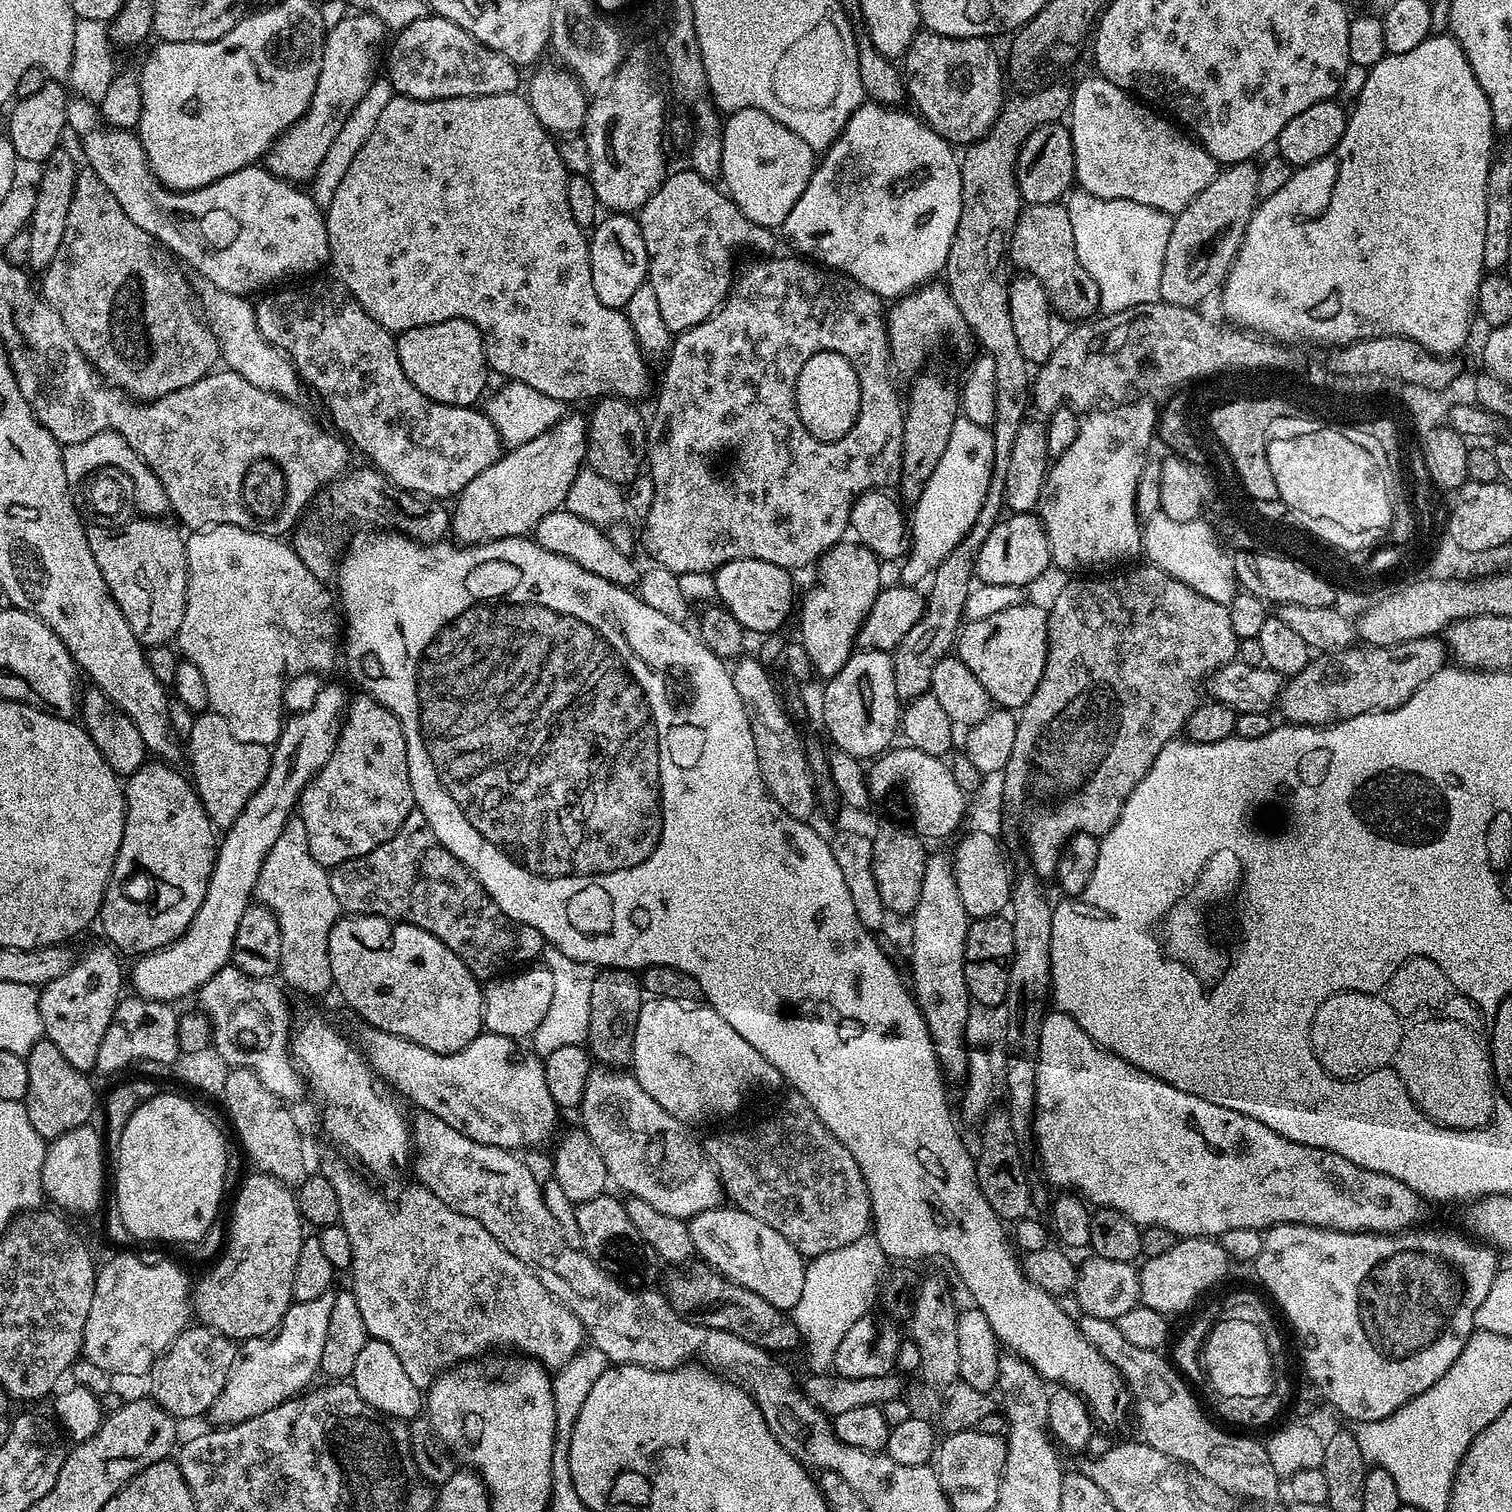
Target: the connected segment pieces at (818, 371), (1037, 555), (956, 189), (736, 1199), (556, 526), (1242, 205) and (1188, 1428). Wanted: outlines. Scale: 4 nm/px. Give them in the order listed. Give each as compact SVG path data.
M843 351L819 352L806 358L796 383L796 409L804 429L822 442L834 442L855 426L860 409L860 375Z
M1017 512L1001 519L976 555L975 575L979 583L1024 588L1032 584L1052 564L1044 521L1032 512Z
M865 102L858 110L854 110L840 136L819 157L806 190L798 198L798 202L794 202L794 210L790 210L782 225L782 232L792 239L792 244L800 251L797 253L801 257L854 278L862 286L866 286L866 290L881 298L907 296L909 292L915 292L917 288L935 281L943 273L944 263L950 254L950 242L954 242L954 230L958 230L958 218L962 214L960 162L957 153L952 153L955 152L953 145L943 140L931 126L920 119L919 115L911 111L910 113L900 111L904 110L875 102Z
M789 1091L787 1095L769 1120L760 1120L753 1128L740 1128L737 1132L720 1132L708 1141L705 1139L702 1147L718 1174L725 1197L746 1214L762 1218L766 1226L774 1226L794 1250L811 1258L830 1254L830 1250L838 1250L838 1246L848 1246L869 1235L872 1203L862 1170L858 1170L858 1162L854 1162L854 1154L826 1130L802 1094Z
M564 506L557 508L555 512L546 514L536 524L534 539L538 546L559 556L570 558L575 564L582 566L582 570L586 570L590 574L598 574L600 578L614 582L619 588L631 589L640 579L641 569L636 568L635 559L618 550L603 527L580 518L578 514L568 512Z
M1252 160L1221 167L1214 182L1210 182L1194 202L1175 213L1166 258L1162 258L1160 299L1175 304L1202 302L1227 281L1258 203L1259 173L1259 167Z
M1081 1315L1078 1323L1086 1342L1090 1346L1094 1346L1094 1350L1098 1350L1098 1354L1102 1354L1102 1358L1106 1358L1106 1362L1110 1362L1120 1371L1120 1377L1124 1379L1134 1412L1136 1408L1136 1420L1140 1423L1138 1436L1141 1441L1153 1447L1154 1450L1160 1450L1162 1454L1168 1455L1170 1459L1176 1460L1177 1463L1193 1473L1196 1471L1198 1475L1205 1476L1210 1483L1217 1484L1218 1487L1225 1488L1228 1492L1233 1492L1236 1496L1245 1496L1248 1500L1272 1500L1275 1498L1278 1477L1268 1457L1267 1447L1261 1441L1259 1444L1258 1441L1251 1440L1248 1437L1251 1435L1236 1434L1240 1436L1231 1436L1230 1433L1223 1432L1223 1430L1228 1430L1221 1427L1219 1423L1216 1423L1217 1425L1211 1424L1207 1414L1200 1409L1195 1394L1187 1388L1189 1385L1186 1383L1185 1377L1177 1371L1173 1361L1167 1355L1160 1356L1162 1354L1159 1351L1134 1346L1118 1330L1114 1320Z

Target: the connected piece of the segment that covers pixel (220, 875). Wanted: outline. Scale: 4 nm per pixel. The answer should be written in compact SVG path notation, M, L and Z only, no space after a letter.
M324 684L316 692L312 705L305 712L297 716L289 715L284 722L284 728L280 731L280 737L271 745L272 761L267 780L256 793L246 802L246 806L234 818L234 822L223 833L216 850L216 861L212 867L212 877L206 890L206 898L202 898L202 906L198 906L198 914L190 922L190 926L173 944L167 944L165 948L159 948L157 952L149 952L135 961L130 972L130 984L133 984L135 995L143 996L146 1000L162 1000L165 1002L177 1002L183 996L199 993L199 990L207 980L212 978L218 970L229 967L232 958L232 946L234 934L238 932L238 921L248 909L253 899L258 874L264 865L264 859L270 854L270 846L278 842L278 834L288 825L294 809L300 803L300 796L304 788L322 770L326 764L326 758L332 753L336 745L336 735L340 732L342 717L350 703L350 692L347 692L340 684Z

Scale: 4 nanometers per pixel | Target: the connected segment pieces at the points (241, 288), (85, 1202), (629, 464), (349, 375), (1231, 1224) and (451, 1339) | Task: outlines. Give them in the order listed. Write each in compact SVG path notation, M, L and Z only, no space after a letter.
M73 99L70 104L70 124L73 129L80 128L80 148L88 159L85 160L87 167L92 168L94 174L102 178L102 186L106 186L106 190L118 198L118 206L126 210L126 218L130 218L134 226L142 226L142 230L146 230L146 234L150 234L157 245L164 247L165 244L174 255L181 256L198 275L208 279L205 281L211 287L248 298L253 295L251 292L259 293L269 286L279 285L283 276L312 272L319 264L329 263L325 213L303 187L276 177L266 167L249 166L234 174L226 174L218 178L218 182L193 192L173 192L161 184L152 172L139 135L126 128L104 127L97 105L89 100Z
M92 1126L75 1128L47 1145L48 1153L42 1168L44 1195L49 1201L52 1199L57 1204L53 1204L57 1209L63 1210L65 1213L92 1212L99 1206L100 1199L104 1196L104 1152L106 1153L106 1144L101 1133L97 1132L92 1129Z
M618 396L597 399L592 406L592 412L587 413L587 467L616 485L627 486L641 475L646 464L648 433L645 417L640 417L637 405L633 401L621 400Z
M335 278L312 280L309 284L298 285L297 288L283 288L269 291L267 294L264 294L269 294L269 296L261 295L259 297L261 300L257 299L255 301L254 307L258 330L262 330L262 338L266 342L270 342L275 348L281 348L291 358L292 365L295 366L301 380L304 381L311 391L313 388L320 395L320 400L324 403L325 410L332 415L333 422L341 428L339 431L347 437L354 448L356 446L362 455L369 456L372 459L369 460L371 467L377 468L383 476L389 476L402 490L415 492L418 496L426 496L433 500L444 502L447 501L447 496L449 498L459 496L460 491L467 484L474 482L474 478L478 478L478 474L482 474L482 470L486 470L486 466L490 466L494 461L500 459L502 455L502 441L498 430L494 426L494 422L491 421L487 413L476 406L459 408L453 404L443 404L442 402L434 402L430 398L426 398L426 394L422 394L422 390L418 390L418 386L414 386L414 382L410 382L410 378L406 378L406 370L402 370L402 362L398 362L396 336L385 330L378 322L374 322L374 318L370 318L370 314L366 314L364 307L356 301L354 294L350 294L350 290L346 290L346 286L342 281Z
M1049 1011L1040 1027L1040 1050L1036 1061L1036 1115L1032 1118L1032 1135L1034 1137L1035 1155L1040 1155L1040 1164L1044 1167L1044 1176L1056 1190L1071 1190L1079 1194L1089 1205L1096 1208L1113 1208L1126 1218L1141 1226L1160 1226L1173 1232L1177 1238L1218 1238L1227 1228L1259 1228L1267 1230L1276 1224L1305 1224L1315 1228L1332 1228L1336 1232L1383 1232L1395 1234L1413 1227L1412 1224L1424 1212L1425 1201L1417 1192L1410 1190L1398 1178L1390 1178L1386 1174L1371 1172L1365 1168L1354 1166L1342 1154L1334 1154L1330 1150L1322 1150L1314 1146L1306 1146L1298 1142L1290 1142L1290 1138L1282 1138L1282 1134L1274 1134L1270 1126L1262 1126L1262 1122L1254 1122L1254 1118L1246 1118L1246 1114L1238 1114L1238 1110L1226 1110L1226 1106L1214 1106L1214 1102L1206 1102L1206 1098L1194 1098L1194 1094L1186 1094L1166 1082L1154 1079L1150 1074L1127 1064L1122 1058L1100 1048L1074 1018L1064 1012Z
M343 1159L340 1160L326 1161L322 1168L322 1175L330 1182L330 1186L334 1186L334 1194L338 1194L339 1225L346 1230L350 1240L352 1250L350 1291L354 1294L354 1298L358 1298L358 1311L362 1314L362 1322L366 1322L369 1337L386 1342L386 1346L390 1346L390 1350L398 1354L398 1362L402 1362L402 1370L406 1370L410 1382L414 1382L416 1388L421 1390L431 1388L437 1376L460 1366L456 1364L462 1363L463 1360L468 1360L471 1356L480 1356L487 1348L496 1348L499 1344L509 1344L510 1347L525 1352L523 1354L525 1357L535 1360L537 1364L543 1364L549 1370L560 1369L563 1364L573 1360L580 1353L581 1348L585 1347L586 1333L582 1322L578 1322L576 1315L566 1306L562 1306L562 1302L555 1300L546 1290L546 1286L538 1282L535 1274L525 1264L518 1262L518 1258L514 1258L510 1250L502 1247L494 1238L494 1234L490 1234L490 1230L482 1226L482 1222L474 1222L474 1218L466 1218L466 1214L458 1214L458 1210L450 1210L450 1206L446 1206L442 1198L438 1198L419 1182L406 1185L397 1196L383 1196L382 1193L375 1192L362 1177L355 1176L343 1164L345 1163Z

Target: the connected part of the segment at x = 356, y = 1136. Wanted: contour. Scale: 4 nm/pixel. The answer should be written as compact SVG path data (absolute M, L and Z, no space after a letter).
M316 1016L295 1029L290 1040L292 1063L304 1077L307 1087L316 1095L320 1103L320 1124L324 1132L345 1152L345 1157L353 1156L364 1168L384 1176L392 1164L409 1163L410 1160L410 1120L400 1109L401 1101L390 1091L387 1083L381 1082L364 1059L359 1047L352 1044L336 1028L331 1028L322 1017Z

